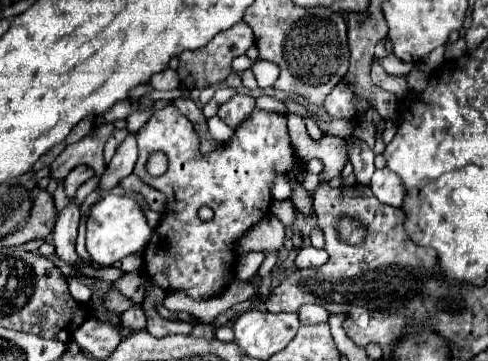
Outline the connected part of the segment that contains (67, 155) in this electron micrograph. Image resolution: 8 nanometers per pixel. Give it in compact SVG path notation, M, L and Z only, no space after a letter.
M105 122L101 126L97 126L93 130L91 136L85 136L83 140L75 142L75 144L69 144L49 166L49 178L51 180L65 180L65 176L75 168L75 166L89 166L93 168L99 178L103 176L105 172L105 164L103 164L103 146L107 142L107 138L111 136L113 132L113 124L111 122Z

